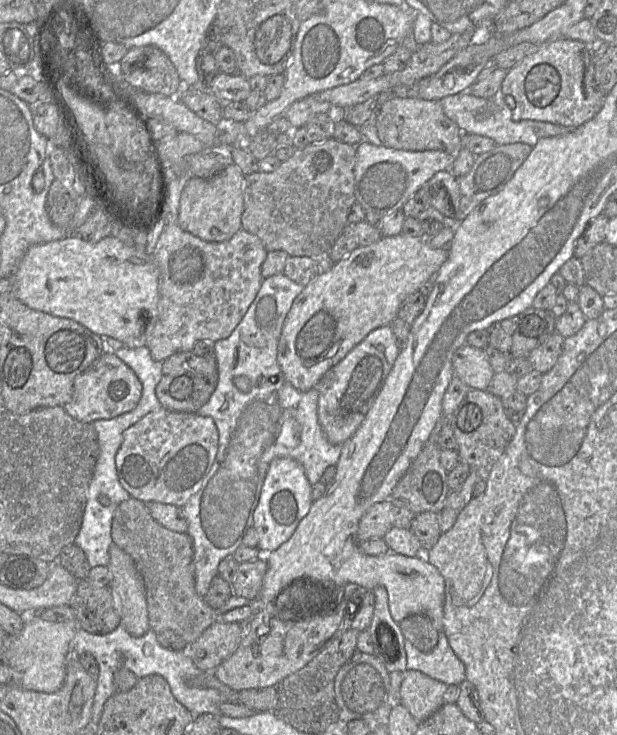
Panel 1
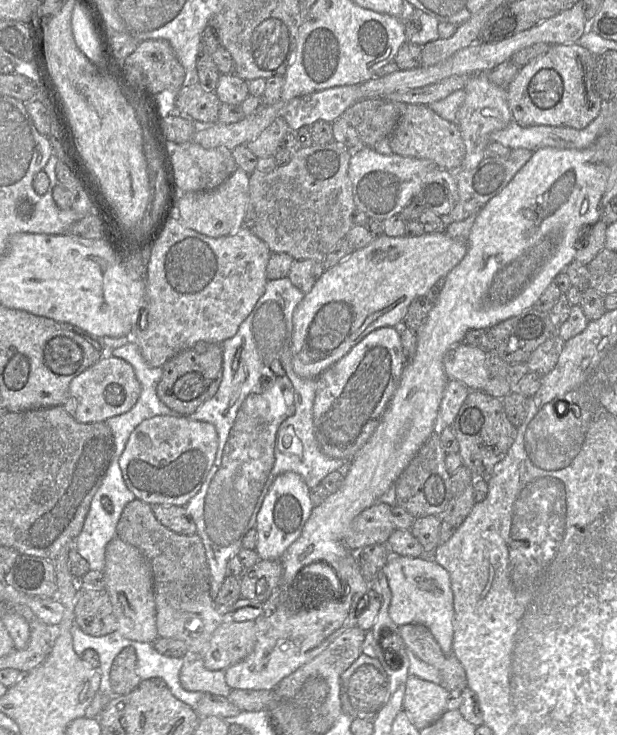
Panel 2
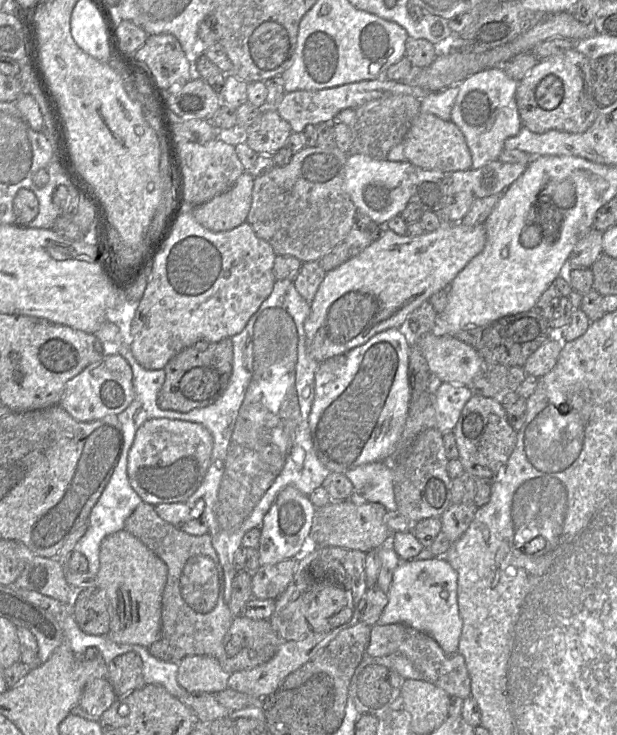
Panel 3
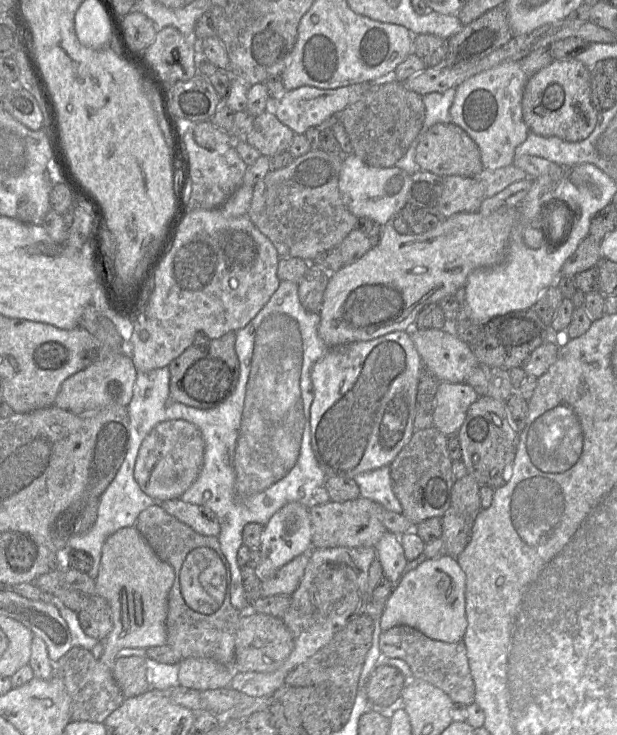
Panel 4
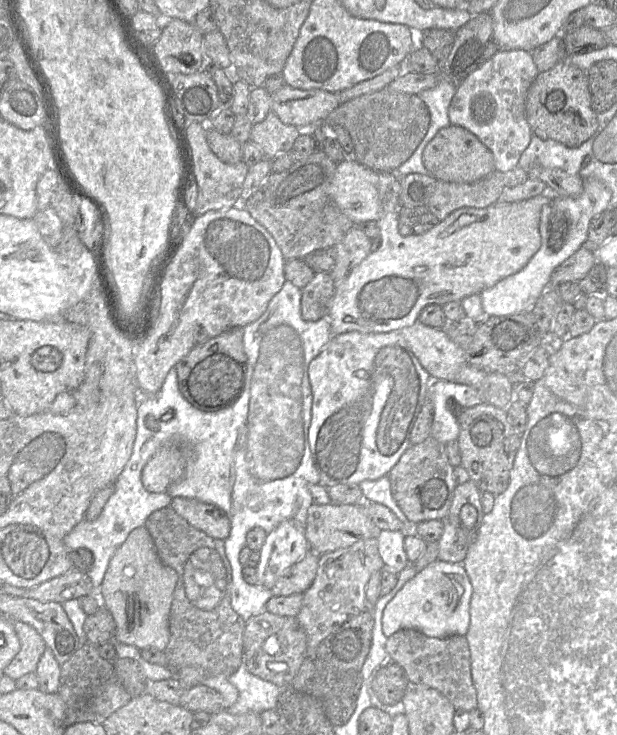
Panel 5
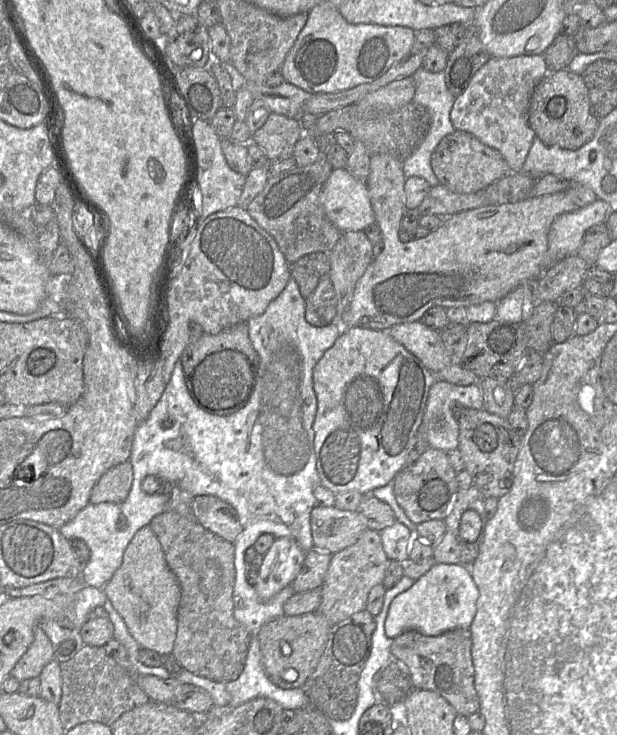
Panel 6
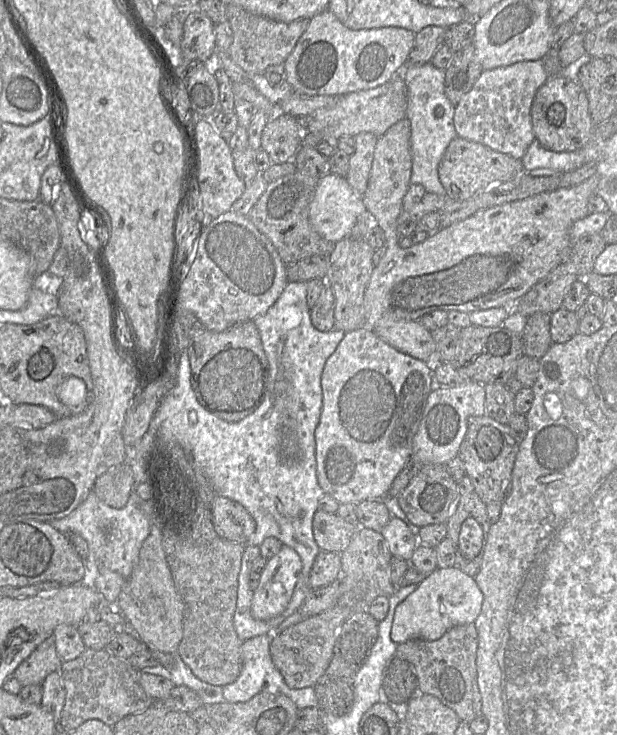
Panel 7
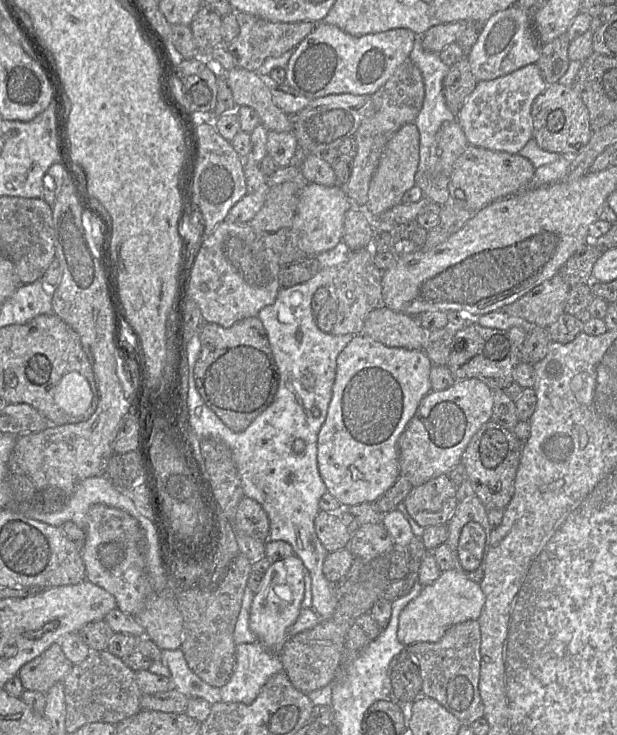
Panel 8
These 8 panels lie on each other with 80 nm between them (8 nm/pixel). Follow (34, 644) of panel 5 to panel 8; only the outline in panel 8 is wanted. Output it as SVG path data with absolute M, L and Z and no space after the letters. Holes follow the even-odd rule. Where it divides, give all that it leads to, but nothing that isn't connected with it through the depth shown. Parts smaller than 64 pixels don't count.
M53 643L42 654L24 664L17 676L25 690L46 692L56 683L63 682L73 663L65 656L59 643Z

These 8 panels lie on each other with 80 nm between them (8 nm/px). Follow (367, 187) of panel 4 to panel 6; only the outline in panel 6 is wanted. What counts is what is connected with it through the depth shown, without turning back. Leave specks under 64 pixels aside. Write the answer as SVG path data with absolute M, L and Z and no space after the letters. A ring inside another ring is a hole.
M347 168L333 169L322 189L322 205L342 233L363 231L376 221L366 182L355 178Z

